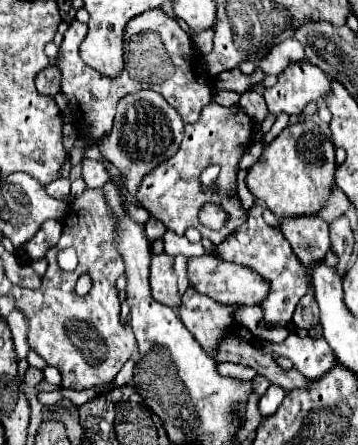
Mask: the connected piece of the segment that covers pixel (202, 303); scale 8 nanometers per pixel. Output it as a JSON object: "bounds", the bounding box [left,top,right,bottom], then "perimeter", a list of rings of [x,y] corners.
{"bounds":[178,287,242,353],"perimeter":[[[188,287],[182,297],[182,307],[178,307],[178,315],[186,329],[198,339],[202,349],[214,353],[226,335],[238,335],[236,331],[242,325],[232,317],[240,305],[222,305],[204,297],[206,295],[200,295],[194,287]]]}

